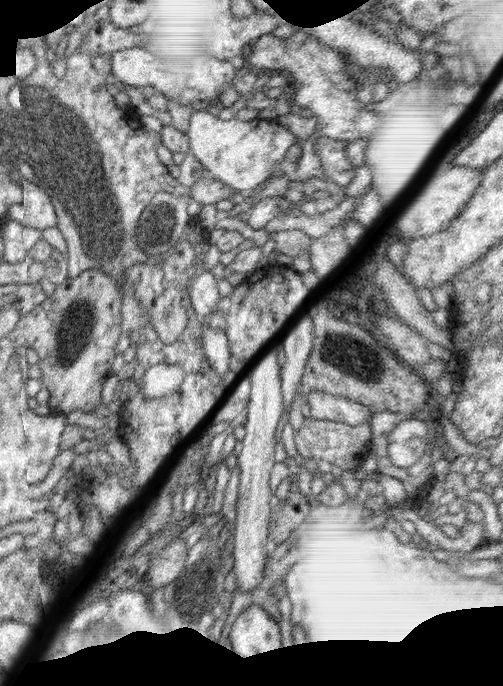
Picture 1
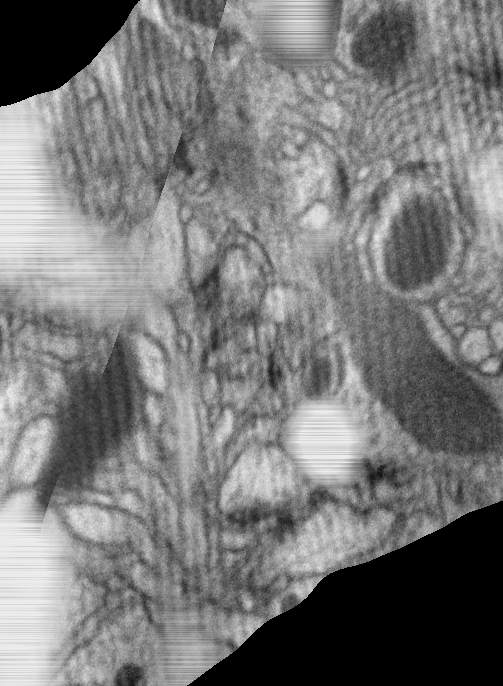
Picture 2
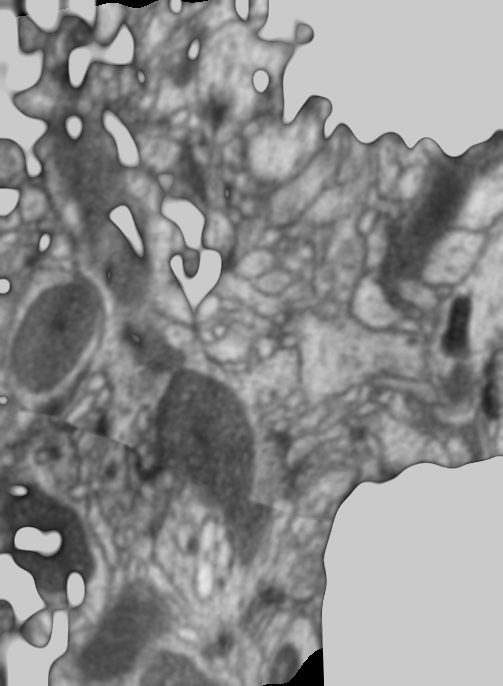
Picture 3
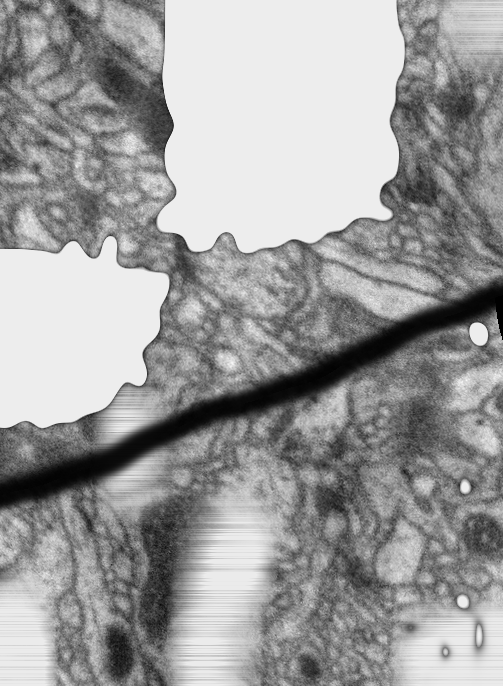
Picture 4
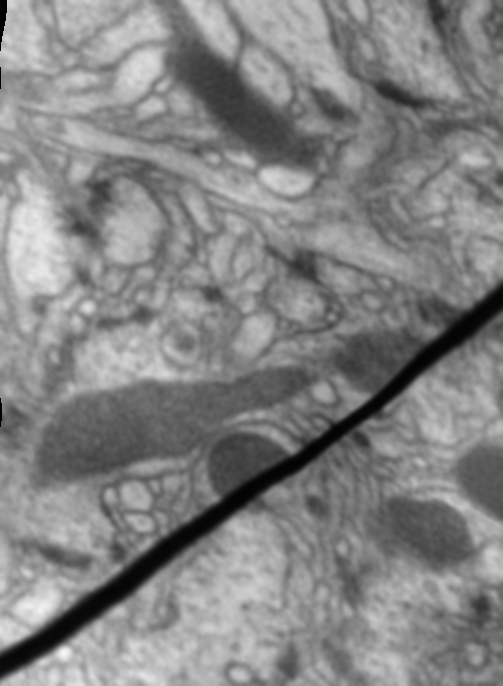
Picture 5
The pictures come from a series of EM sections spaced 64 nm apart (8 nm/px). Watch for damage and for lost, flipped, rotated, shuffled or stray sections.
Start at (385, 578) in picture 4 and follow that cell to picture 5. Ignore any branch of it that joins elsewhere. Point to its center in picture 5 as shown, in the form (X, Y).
(496, 567)

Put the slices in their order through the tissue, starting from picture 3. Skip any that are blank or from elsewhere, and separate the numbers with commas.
3, 5, 2, 1, 4

